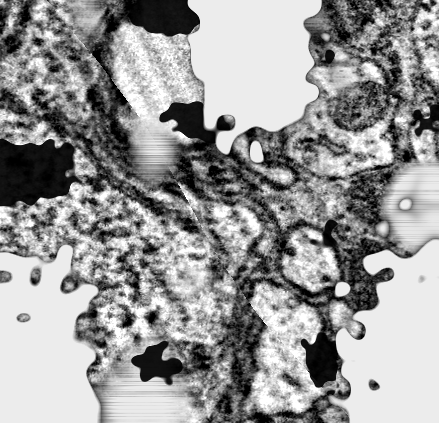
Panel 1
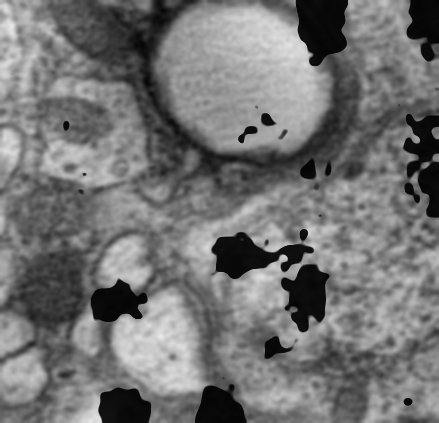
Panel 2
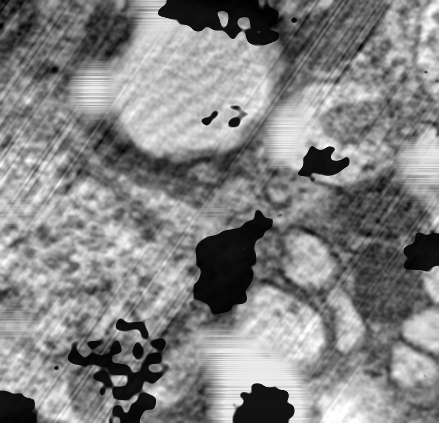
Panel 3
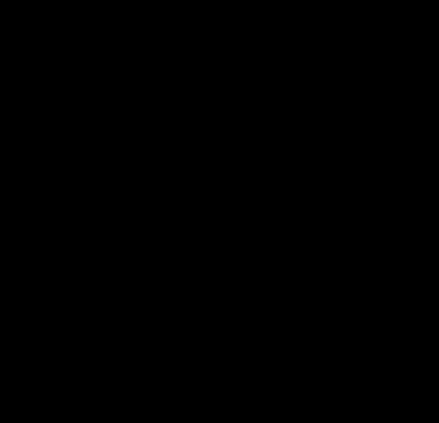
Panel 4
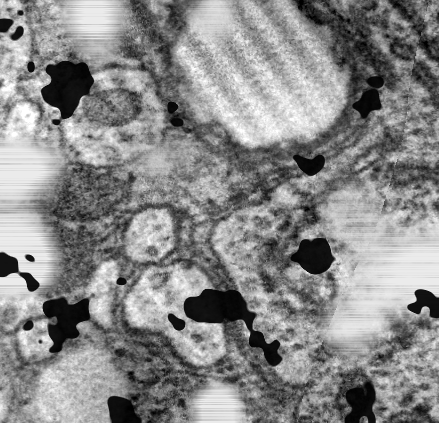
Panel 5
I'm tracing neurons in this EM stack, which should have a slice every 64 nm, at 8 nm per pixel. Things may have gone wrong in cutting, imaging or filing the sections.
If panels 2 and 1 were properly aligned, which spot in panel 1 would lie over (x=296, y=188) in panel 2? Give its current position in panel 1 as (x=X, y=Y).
(x=151, y=200)

